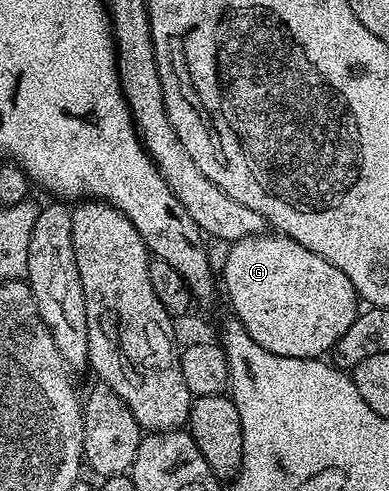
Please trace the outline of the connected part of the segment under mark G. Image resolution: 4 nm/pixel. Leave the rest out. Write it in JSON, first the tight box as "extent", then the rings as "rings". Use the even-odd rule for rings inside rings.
{"extent":[223,231,359,358],"rings":[[[273,231],[232,242],[225,254],[223,272],[232,316],[271,355],[320,358],[355,323],[359,312],[355,287],[335,263]]]}

